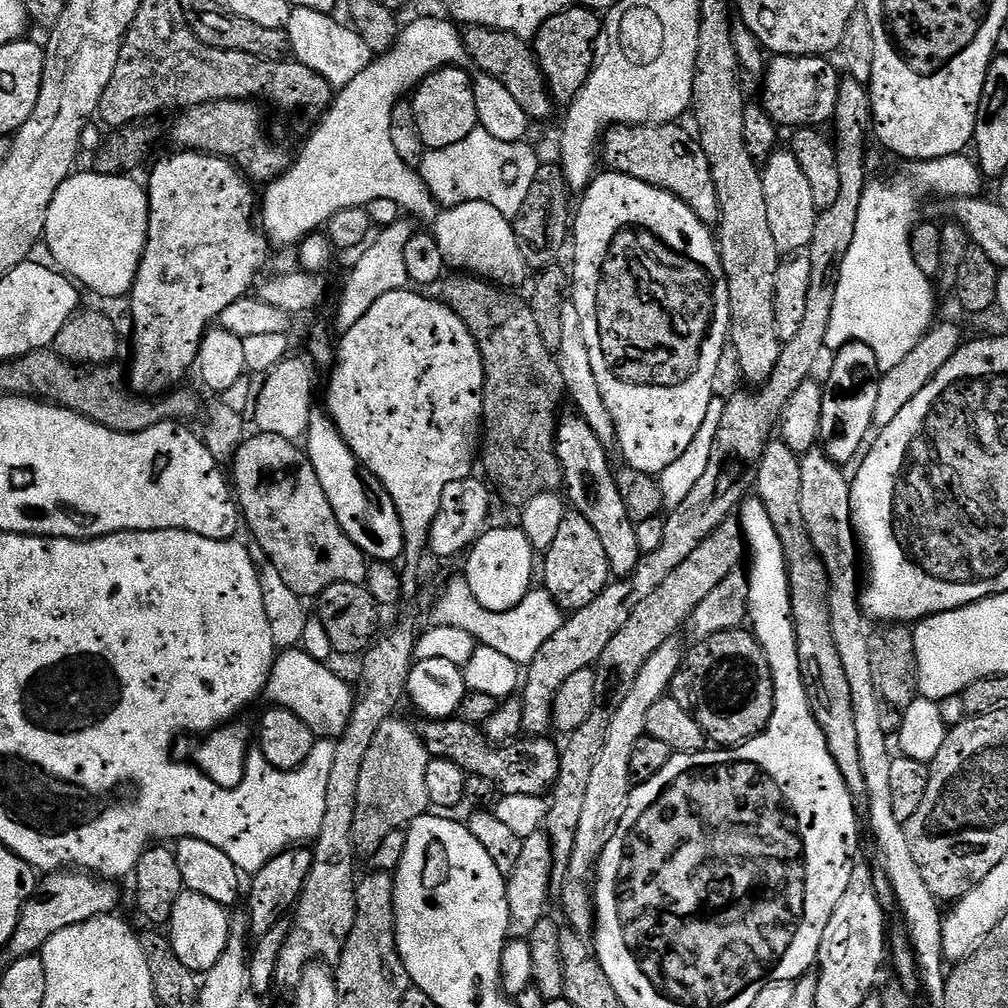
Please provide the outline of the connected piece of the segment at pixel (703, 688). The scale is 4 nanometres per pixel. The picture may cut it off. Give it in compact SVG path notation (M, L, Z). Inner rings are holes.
M748 630L715 632L712 636L703 637L691 649L687 649L676 677L672 679L671 699L682 706L702 726L705 737L716 746L735 746L745 740L753 740L770 722L775 702L775 684L772 681L772 670L760 641Z

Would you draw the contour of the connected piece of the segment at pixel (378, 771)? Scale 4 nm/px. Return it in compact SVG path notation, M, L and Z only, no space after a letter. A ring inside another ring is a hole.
M393 718L378 726L366 759L362 761L362 774L358 777L358 802L354 810L352 840L357 853L371 854L382 846L386 834L407 825L413 817L425 815L426 808L420 805L421 798L427 797L426 766L429 762L428 748L421 740L419 731L411 728L401 718Z

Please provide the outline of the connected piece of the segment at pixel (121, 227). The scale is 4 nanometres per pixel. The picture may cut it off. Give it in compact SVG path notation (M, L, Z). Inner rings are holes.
M79 172L58 186L46 214L43 243L48 244L55 263L77 285L100 296L127 297L148 237L148 193L128 176Z

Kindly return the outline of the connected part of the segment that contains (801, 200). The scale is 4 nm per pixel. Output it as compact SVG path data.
M777 150L772 153L762 168L762 190L766 194L766 215L770 217L774 246L778 246L782 254L803 253L812 244L818 209L814 202L814 190L810 190L810 182L792 151Z

